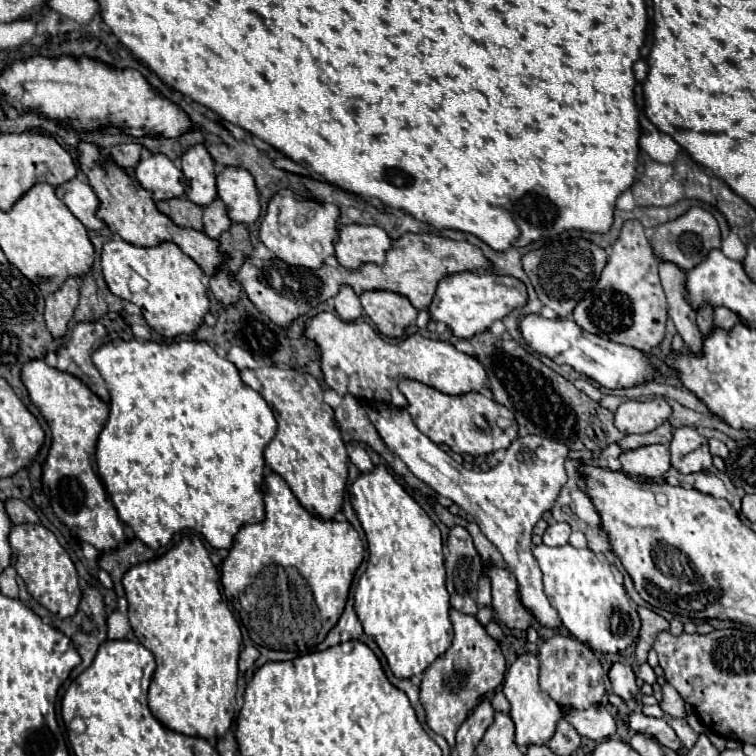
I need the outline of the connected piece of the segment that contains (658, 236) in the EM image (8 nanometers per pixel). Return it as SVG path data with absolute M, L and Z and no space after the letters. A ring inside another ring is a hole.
M691 207L681 217L659 225L657 233L653 235L653 251L661 259L677 263L683 271L697 267L709 255L711 249L719 249L719 247L721 247L721 231L719 231L717 219L703 207Z

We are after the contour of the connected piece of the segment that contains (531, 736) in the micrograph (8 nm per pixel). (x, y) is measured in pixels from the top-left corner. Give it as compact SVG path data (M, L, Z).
M523 653L517 657L517 661L509 667L507 675L505 675L505 683L503 683L503 693L511 703L511 719L515 723L515 743L517 745L545 745L553 733L555 733L555 725L557 721L563 717L561 707L541 691L539 687L539 659L537 655L531 653Z

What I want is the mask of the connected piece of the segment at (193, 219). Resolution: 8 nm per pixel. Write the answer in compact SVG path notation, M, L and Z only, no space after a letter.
M187 197L157 201L157 209L161 213L165 213L167 217L171 217L181 227L191 227L191 229L203 231L203 221L201 221L203 207L193 203L193 201L189 201Z

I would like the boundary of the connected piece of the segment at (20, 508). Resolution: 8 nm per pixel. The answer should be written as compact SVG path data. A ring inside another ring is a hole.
M9 499L5 503L5 509L7 509L7 515L13 521L13 525L19 525L19 523L39 523L37 513L23 499Z

